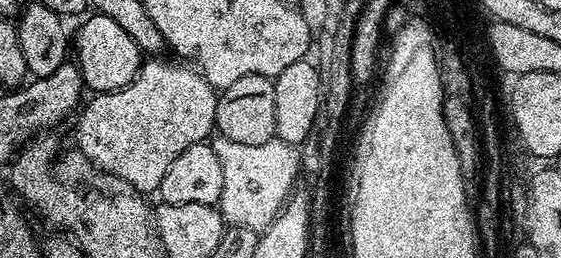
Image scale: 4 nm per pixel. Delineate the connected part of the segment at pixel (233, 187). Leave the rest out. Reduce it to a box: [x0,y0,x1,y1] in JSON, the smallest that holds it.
[212,137,302,227]

